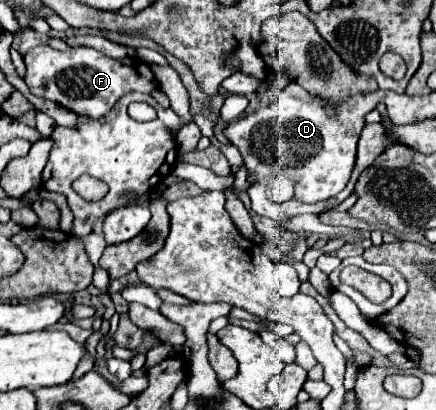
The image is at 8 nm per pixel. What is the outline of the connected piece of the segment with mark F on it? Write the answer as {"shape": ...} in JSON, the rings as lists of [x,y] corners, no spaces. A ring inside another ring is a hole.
{"shape":[[[35,46],[23,56],[23,60],[27,66],[23,80],[29,86],[31,94],[53,100],[75,114],[85,114],[93,118],[101,118],[101,114],[107,114],[125,92],[151,92],[159,86],[151,68],[145,62],[131,60],[129,64],[129,58],[115,60],[89,46],[77,46],[71,50]]]}

